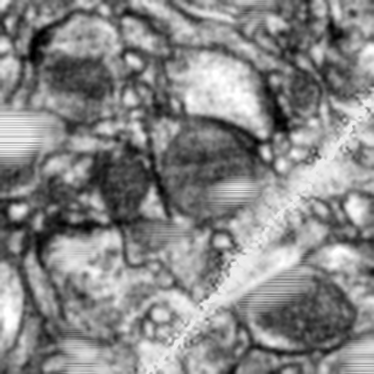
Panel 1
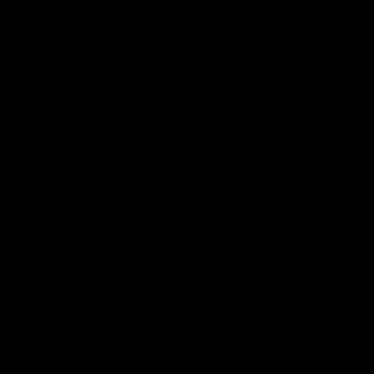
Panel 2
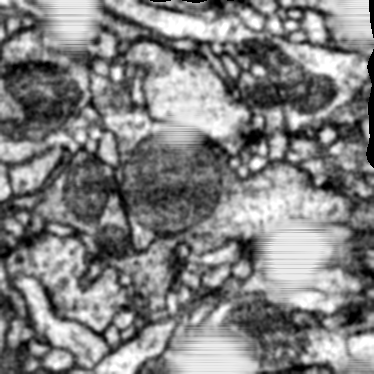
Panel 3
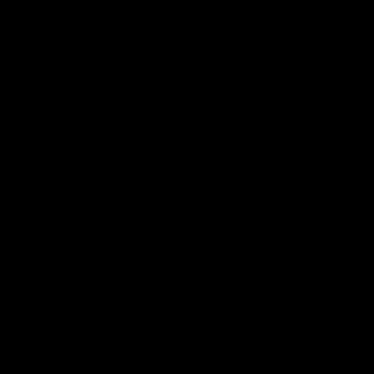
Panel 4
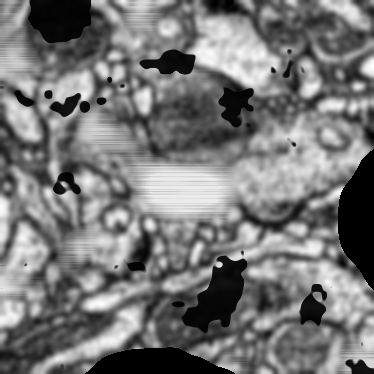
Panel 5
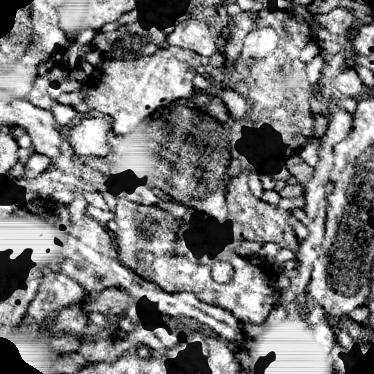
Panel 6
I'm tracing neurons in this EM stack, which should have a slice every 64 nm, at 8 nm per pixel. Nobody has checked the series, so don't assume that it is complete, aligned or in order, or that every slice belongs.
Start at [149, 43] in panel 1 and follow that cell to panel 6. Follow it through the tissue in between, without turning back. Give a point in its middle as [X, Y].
[37, 163]

